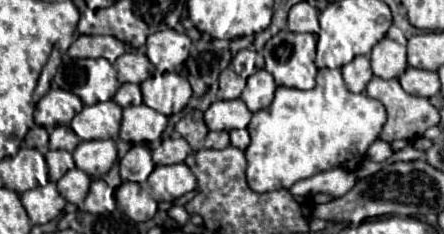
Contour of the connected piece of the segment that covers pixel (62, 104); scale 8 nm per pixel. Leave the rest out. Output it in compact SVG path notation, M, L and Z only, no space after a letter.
M52 88L38 104L34 112L36 125L44 128L54 128L62 124L70 124L74 114L78 114L84 108L82 100L62 88Z

